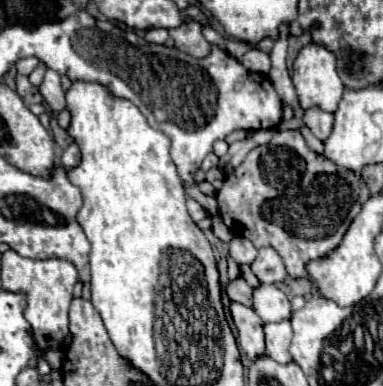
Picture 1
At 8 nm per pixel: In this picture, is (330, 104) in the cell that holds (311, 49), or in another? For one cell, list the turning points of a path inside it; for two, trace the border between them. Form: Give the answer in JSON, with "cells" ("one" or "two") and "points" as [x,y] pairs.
{"cells":"one","points":[[324,77]]}

